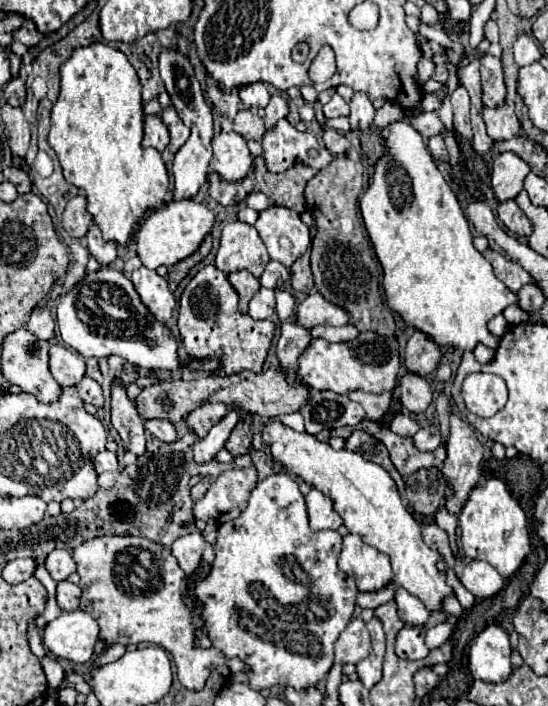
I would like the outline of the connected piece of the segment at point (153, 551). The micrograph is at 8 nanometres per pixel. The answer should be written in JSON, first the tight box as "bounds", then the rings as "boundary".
{"bounds":[73,536,247,690],"boundary":[[[99,536],[99,538],[85,540],[81,546],[77,546],[77,548],[73,550],[73,560],[77,562],[77,574],[81,576],[81,582],[79,582],[79,586],[81,586],[81,590],[83,590],[83,596],[81,596],[81,610],[89,612],[89,614],[91,614],[91,616],[99,622],[99,626],[101,626],[99,636],[107,642],[107,646],[113,646],[113,644],[129,646],[129,644],[151,642],[151,644],[157,644],[157,646],[165,648],[165,650],[173,656],[173,662],[177,664],[177,678],[179,678],[179,682],[181,682],[185,688],[189,688],[189,690],[203,690],[205,680],[209,678],[211,668],[217,668],[217,666],[229,666],[229,670],[231,670],[233,674],[235,674],[235,672],[241,672],[241,670],[243,670],[243,672],[247,672],[247,666],[245,666],[241,660],[237,660],[237,658],[229,660],[229,658],[225,658],[225,654],[221,654],[221,652],[214,647],[206,649],[195,648],[195,636],[193,636],[193,624],[191,624],[191,610],[189,610],[189,608],[187,608],[187,604],[185,604],[187,576],[185,576],[185,572],[179,568],[179,564],[177,564],[177,560],[173,558],[171,550],[163,552],[163,546],[161,546],[161,544],[151,542],[151,540],[147,540],[147,538],[135,538],[135,536]]]}

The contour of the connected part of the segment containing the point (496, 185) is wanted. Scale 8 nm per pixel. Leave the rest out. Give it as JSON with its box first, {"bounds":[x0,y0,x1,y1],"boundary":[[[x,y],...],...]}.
{"bounds":[491,152,529,202],"boundary":[[[505,152],[495,156],[491,170],[491,190],[497,202],[515,200],[523,190],[525,176],[529,174],[529,166],[513,152]]]}

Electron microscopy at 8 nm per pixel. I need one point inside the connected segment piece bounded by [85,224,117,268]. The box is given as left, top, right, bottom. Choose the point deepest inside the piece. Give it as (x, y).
(105, 253)

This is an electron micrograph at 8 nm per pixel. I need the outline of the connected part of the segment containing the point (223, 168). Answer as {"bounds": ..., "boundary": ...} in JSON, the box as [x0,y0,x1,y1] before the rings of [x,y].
{"bounds":[211,132,253,182],"boundary":[[[221,132],[213,138],[213,160],[211,168],[229,182],[245,178],[251,170],[253,156],[247,148],[247,142],[237,132]]]}

